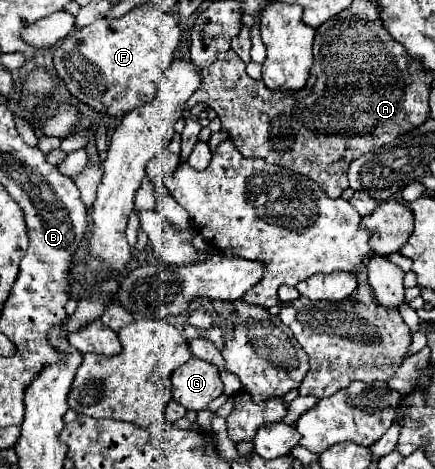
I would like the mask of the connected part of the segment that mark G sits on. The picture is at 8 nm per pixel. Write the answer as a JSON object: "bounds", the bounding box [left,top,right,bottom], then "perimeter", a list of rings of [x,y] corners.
{"bounds":[172,357,222,411],"perimeter":[[[190,357],[172,373],[172,399],[188,411],[202,411],[222,395],[220,371],[212,363]]]}

